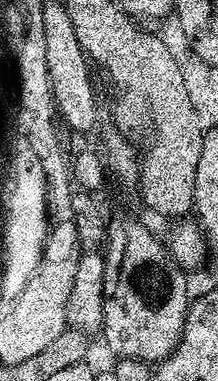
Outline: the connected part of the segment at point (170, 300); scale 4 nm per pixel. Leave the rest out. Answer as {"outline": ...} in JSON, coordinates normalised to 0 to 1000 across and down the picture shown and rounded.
{"outline":[[[514,564],[495,577],[477,730],[477,900],[550,942],[628,942],[683,958],[729,955],[817,906],[872,793],[862,732],[844,701],[789,680],[766,646],[674,596],[587,564]]]}

